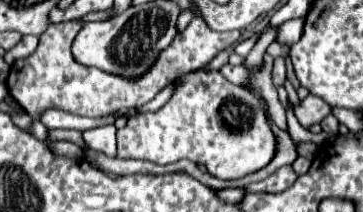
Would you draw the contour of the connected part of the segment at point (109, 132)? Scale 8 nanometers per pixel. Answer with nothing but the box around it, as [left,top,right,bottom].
[82,125,116,157]

